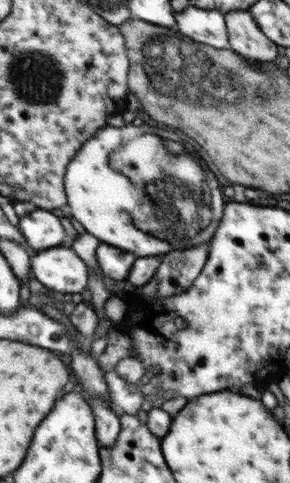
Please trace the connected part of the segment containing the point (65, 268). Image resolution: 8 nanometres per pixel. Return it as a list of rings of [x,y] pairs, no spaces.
[[[51,247],[31,254],[30,269],[49,291],[75,294],[87,288],[88,266],[69,247]]]

